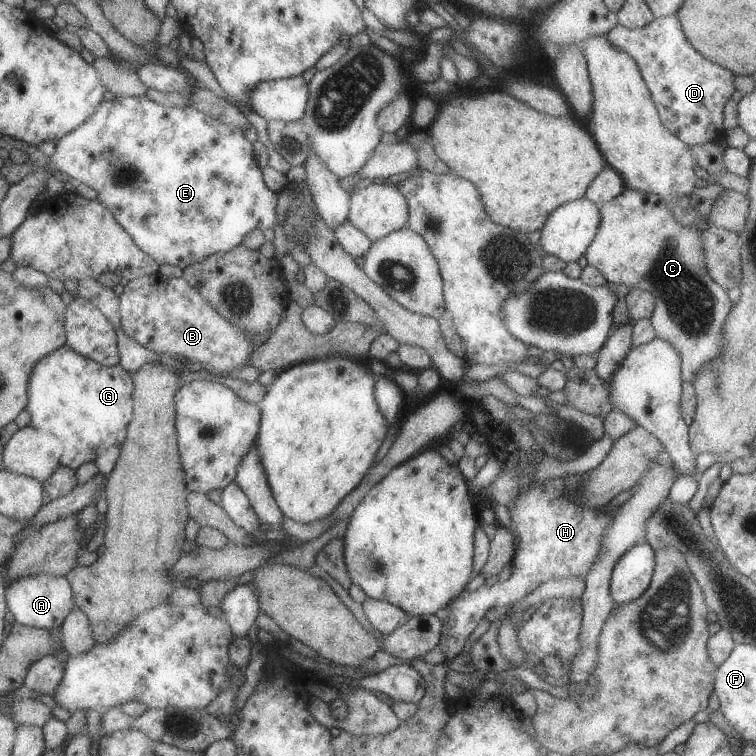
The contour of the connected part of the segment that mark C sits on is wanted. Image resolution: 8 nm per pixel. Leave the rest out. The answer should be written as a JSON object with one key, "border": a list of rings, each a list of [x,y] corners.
{"border":[[[624,188],[615,198],[601,204],[598,211],[597,232],[584,252],[587,264],[600,272],[607,283],[624,284],[630,289],[645,289],[653,296],[654,309],[649,319],[654,328],[654,338],[675,348],[681,361],[681,380],[693,384],[695,374],[709,360],[721,356],[723,352],[721,328],[729,310],[733,308],[733,302],[729,300],[726,290],[713,282],[707,274],[700,231],[689,226],[679,226],[667,205],[663,200],[659,200],[659,196],[635,192],[628,188]]]}

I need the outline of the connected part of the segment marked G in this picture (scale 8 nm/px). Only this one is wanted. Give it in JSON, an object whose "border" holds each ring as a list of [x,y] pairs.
{"border":[[[65,344],[45,356],[35,365],[31,374],[27,410],[32,416],[32,425],[42,431],[51,432],[62,440],[66,447],[61,462],[77,470],[83,463],[95,462],[99,454],[113,446],[122,447],[127,440],[131,421],[134,419],[134,377],[121,366],[99,364]]]}

